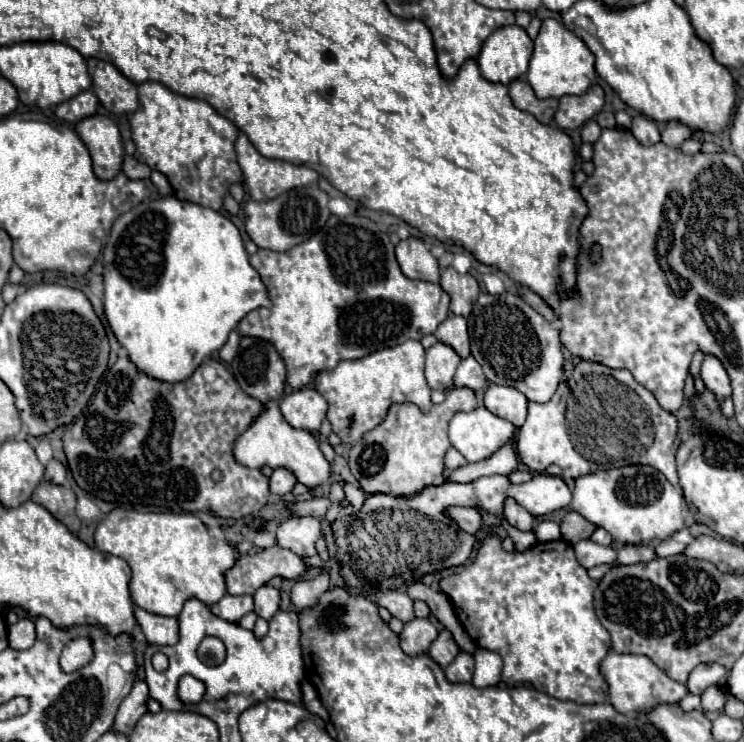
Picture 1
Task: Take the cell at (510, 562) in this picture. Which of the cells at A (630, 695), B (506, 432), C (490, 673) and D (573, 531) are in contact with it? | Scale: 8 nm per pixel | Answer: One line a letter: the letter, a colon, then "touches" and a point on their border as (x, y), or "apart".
A: touches (603, 675)
B: apart
C: touches (498, 655)
D: touches (566, 541)

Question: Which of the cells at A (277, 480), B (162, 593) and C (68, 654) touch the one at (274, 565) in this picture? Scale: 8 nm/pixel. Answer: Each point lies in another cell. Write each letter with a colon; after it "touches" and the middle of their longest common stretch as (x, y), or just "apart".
A: apart
B: touches (226, 572)
C: apart

